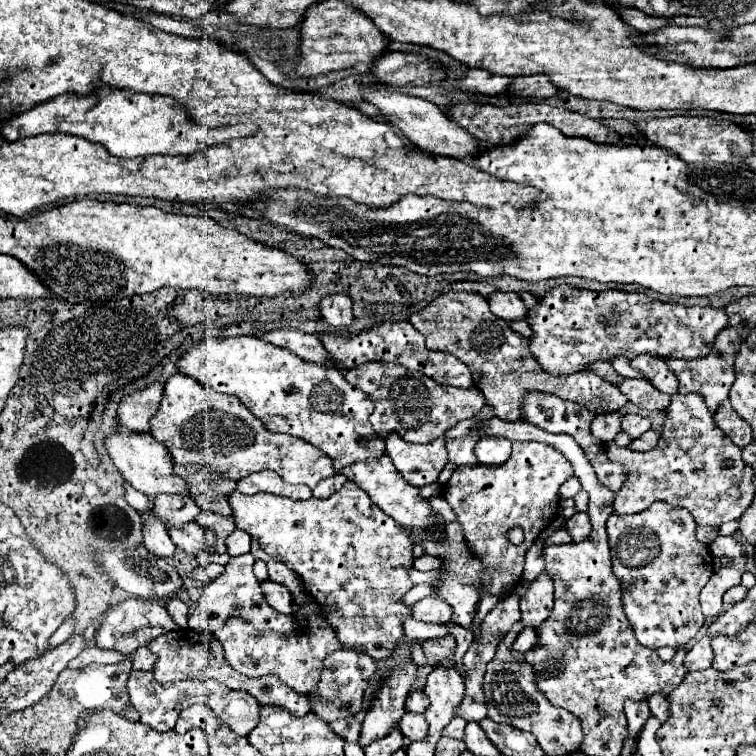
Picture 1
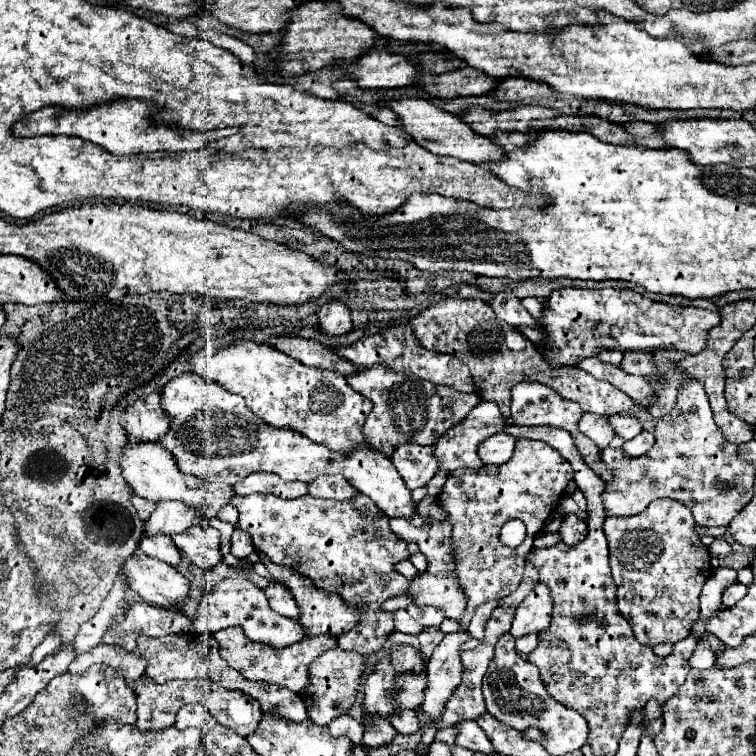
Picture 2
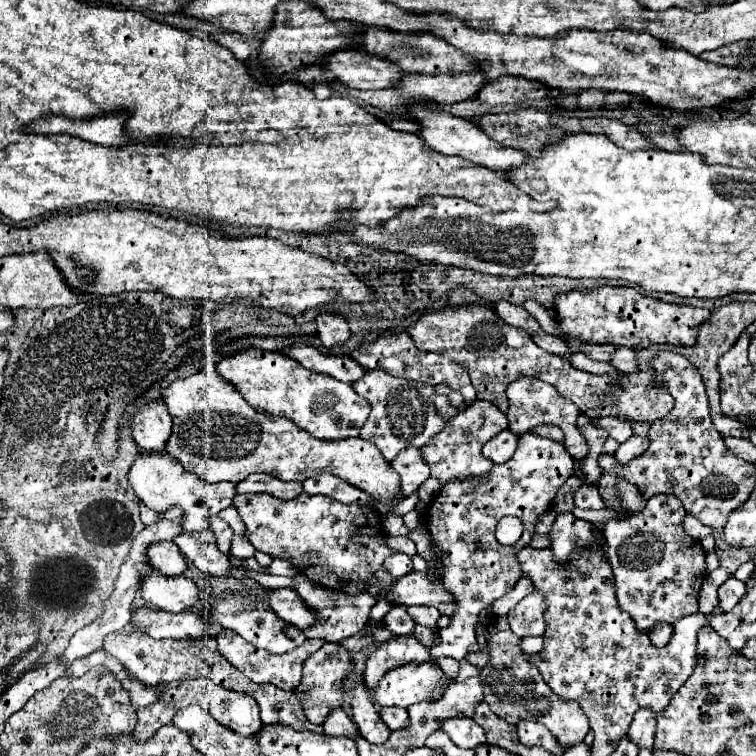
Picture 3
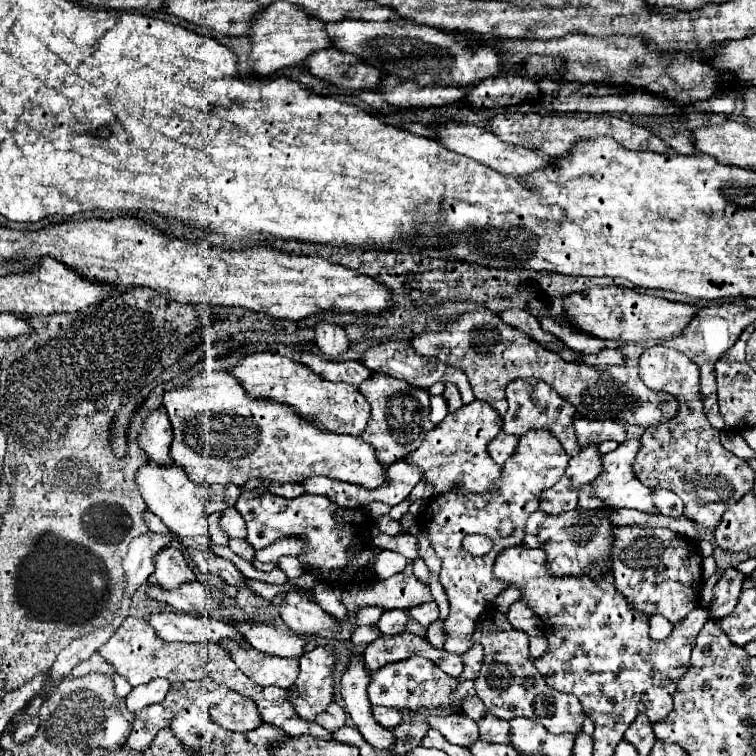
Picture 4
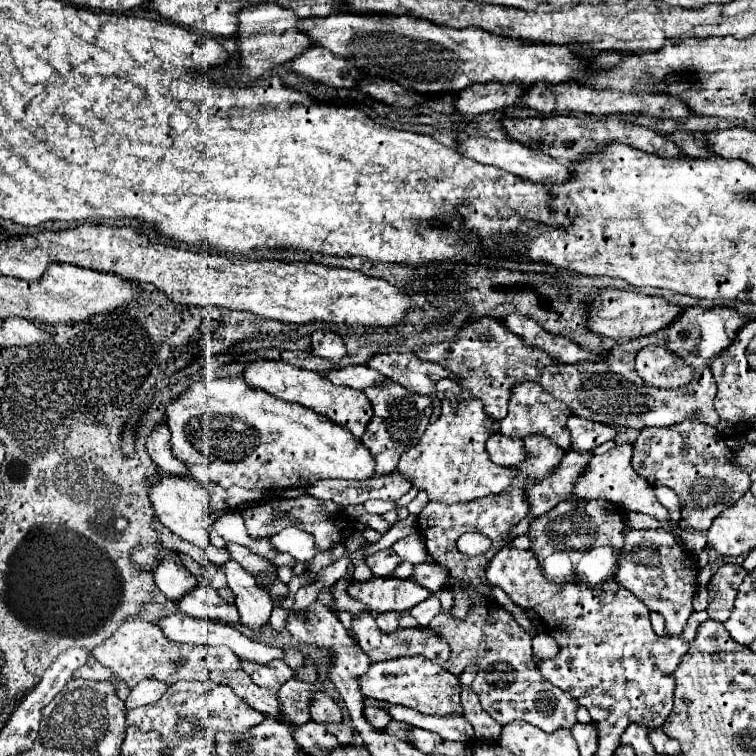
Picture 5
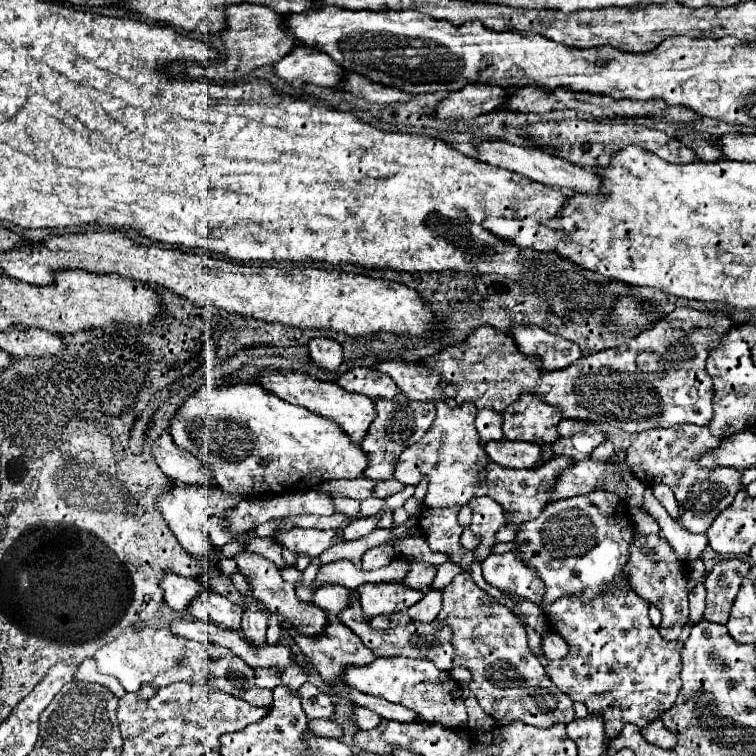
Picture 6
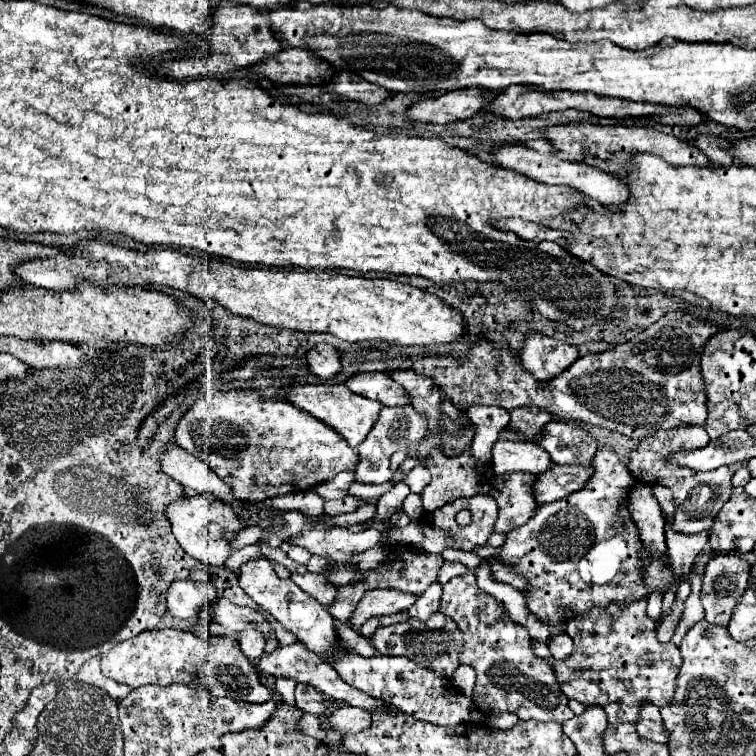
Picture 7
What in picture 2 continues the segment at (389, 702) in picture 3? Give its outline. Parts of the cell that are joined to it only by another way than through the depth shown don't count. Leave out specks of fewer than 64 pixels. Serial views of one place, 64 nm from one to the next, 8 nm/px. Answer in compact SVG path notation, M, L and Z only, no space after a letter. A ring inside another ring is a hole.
M402 674L400 678L396 678L394 682L400 690L394 694L396 702L402 708L410 708L416 710L422 706L424 702L424 688L426 688L426 676L424 674Z

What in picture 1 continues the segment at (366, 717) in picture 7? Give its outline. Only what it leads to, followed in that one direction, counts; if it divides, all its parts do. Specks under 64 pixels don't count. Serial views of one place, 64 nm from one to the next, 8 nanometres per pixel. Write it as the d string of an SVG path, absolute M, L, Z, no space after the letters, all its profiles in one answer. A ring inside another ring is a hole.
M406 712L404 720L400 722L400 730L406 738L410 740L424 740L428 736L428 722L424 716L420 714L412 714L412 712Z

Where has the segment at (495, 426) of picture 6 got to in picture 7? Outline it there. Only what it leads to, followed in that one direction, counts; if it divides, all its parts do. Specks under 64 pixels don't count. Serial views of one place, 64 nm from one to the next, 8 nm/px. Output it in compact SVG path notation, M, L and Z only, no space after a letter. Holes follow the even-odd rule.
M472 406L468 416L476 428L476 442L496 442L498 434L508 426L508 412L498 406Z

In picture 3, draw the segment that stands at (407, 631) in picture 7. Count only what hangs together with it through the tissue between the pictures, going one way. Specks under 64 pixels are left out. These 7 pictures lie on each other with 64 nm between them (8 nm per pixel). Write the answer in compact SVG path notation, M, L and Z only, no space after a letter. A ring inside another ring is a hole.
M398 636L380 644L368 658L364 682L368 690L374 690L378 682L390 670L410 664L410 662L430 662L430 652L414 636Z

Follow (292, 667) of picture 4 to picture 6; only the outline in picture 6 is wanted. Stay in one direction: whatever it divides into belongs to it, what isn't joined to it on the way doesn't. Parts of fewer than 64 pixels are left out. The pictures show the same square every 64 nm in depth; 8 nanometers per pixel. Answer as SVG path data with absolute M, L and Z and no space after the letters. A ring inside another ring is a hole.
M254 668L254 682L260 688L274 690L280 684L280 670L278 668Z

